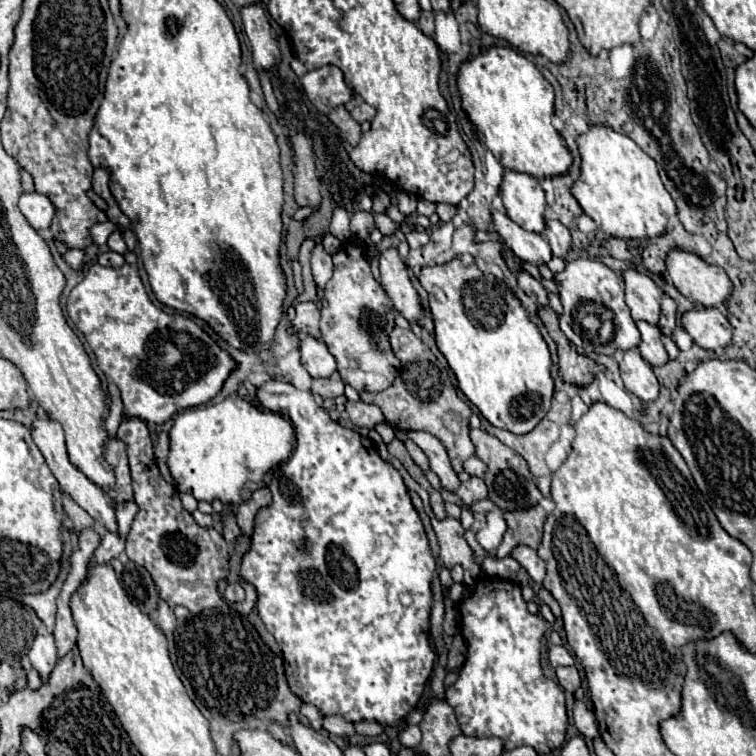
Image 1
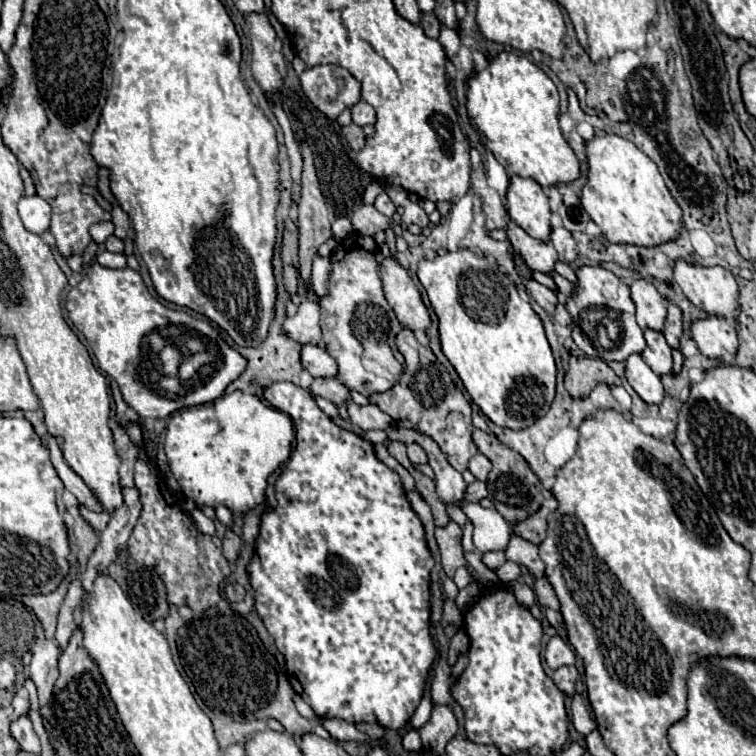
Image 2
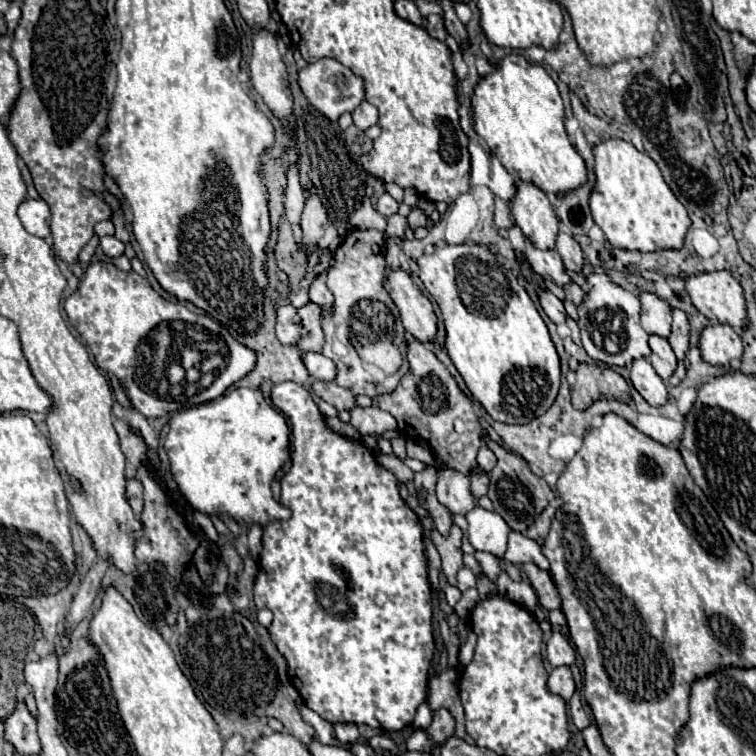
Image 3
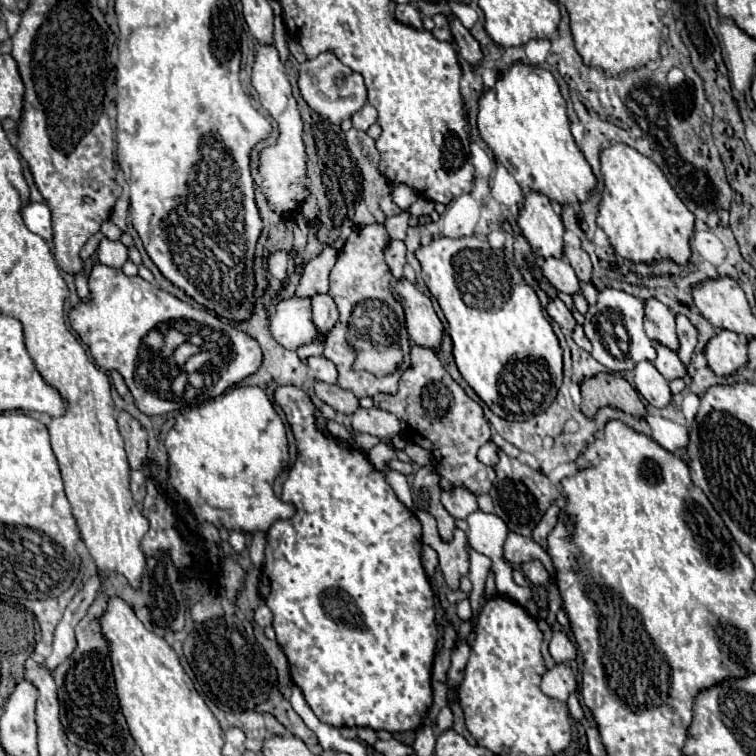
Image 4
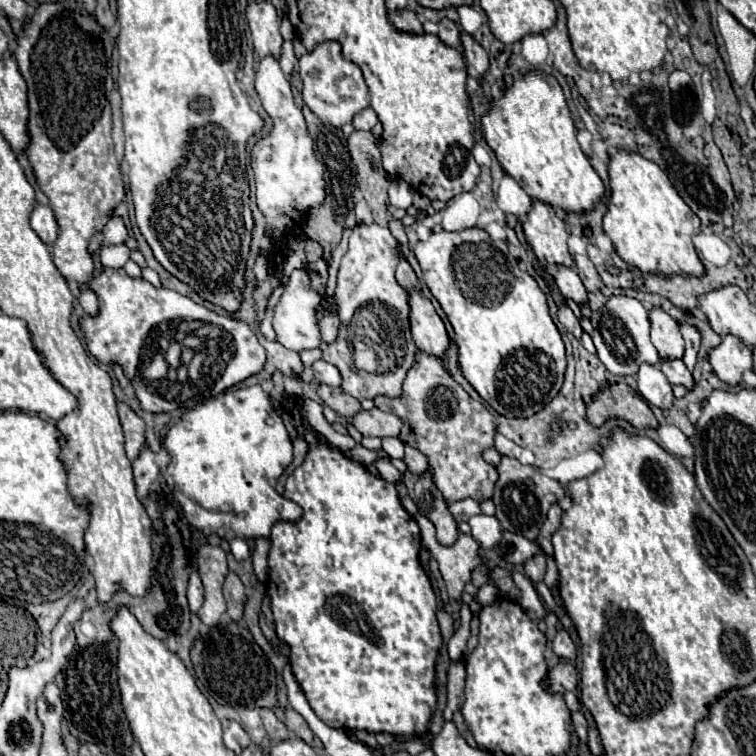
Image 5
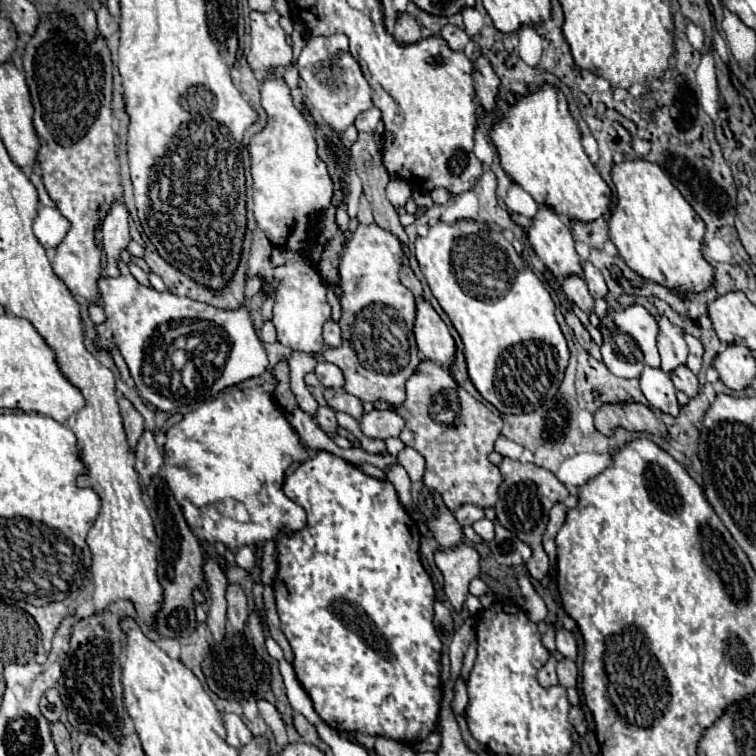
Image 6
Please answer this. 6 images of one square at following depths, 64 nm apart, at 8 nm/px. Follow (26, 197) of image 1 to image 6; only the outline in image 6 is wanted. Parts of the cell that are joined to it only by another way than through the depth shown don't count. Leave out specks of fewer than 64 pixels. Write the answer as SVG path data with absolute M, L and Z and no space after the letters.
M40 208L34 220L34 236L46 248L56 248L68 234L70 222L60 214L58 208Z

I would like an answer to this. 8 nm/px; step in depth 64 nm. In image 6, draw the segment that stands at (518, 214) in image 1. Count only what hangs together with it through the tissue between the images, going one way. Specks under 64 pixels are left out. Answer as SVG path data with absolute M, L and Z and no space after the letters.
M540 206L528 230L528 240L538 258L558 280L564 280L572 274L582 276L582 260L574 248L572 232L550 208Z

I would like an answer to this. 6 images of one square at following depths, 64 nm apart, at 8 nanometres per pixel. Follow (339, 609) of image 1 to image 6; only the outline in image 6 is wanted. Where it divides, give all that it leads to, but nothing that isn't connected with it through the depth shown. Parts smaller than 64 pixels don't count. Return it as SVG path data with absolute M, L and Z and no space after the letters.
M318 452L314 458L306 460L296 468L294 474L286 478L284 484L284 494L300 504L306 514L308 514L308 526L296 534L278 534L276 546L278 546L278 574L274 580L274 592L276 592L276 608L278 616L282 620L282 632L288 638L292 652L294 652L294 672L296 678L300 680L302 688L310 694L314 702L314 710L318 716L334 730L346 730L346 732L364 732L372 736L384 736L390 740L404 742L408 746L420 744L422 740L428 738L428 734L434 732L436 722L438 722L438 712L440 712L440 702L442 702L442 682L440 682L440 650L442 642L436 634L436 628L432 624L434 618L434 590L432 590L432 580L428 572L424 570L418 554L418 544L420 544L420 532L416 522L410 518L400 504L394 486L388 480L376 480L368 474L364 474L360 468L354 464L328 454L328 452Z

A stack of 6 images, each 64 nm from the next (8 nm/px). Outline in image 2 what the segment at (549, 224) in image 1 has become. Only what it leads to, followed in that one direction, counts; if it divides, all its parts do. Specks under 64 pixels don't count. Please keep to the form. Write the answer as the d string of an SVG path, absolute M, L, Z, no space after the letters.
M562 226L554 228L550 240L552 240L552 244L554 244L556 252L558 252L558 260L560 260L560 262L572 264L572 262L576 260L576 256L578 256L576 240L572 238L572 234L570 234L566 228L562 228Z

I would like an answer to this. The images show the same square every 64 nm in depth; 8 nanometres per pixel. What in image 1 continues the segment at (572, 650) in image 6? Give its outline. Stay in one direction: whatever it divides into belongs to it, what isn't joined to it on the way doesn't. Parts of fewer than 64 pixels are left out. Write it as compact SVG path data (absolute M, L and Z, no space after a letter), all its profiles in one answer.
M550 644L548 660L550 660L552 668L558 668L558 666L572 666L572 664L574 664L574 658L570 656L570 652L568 652L564 646L558 646L558 644Z

